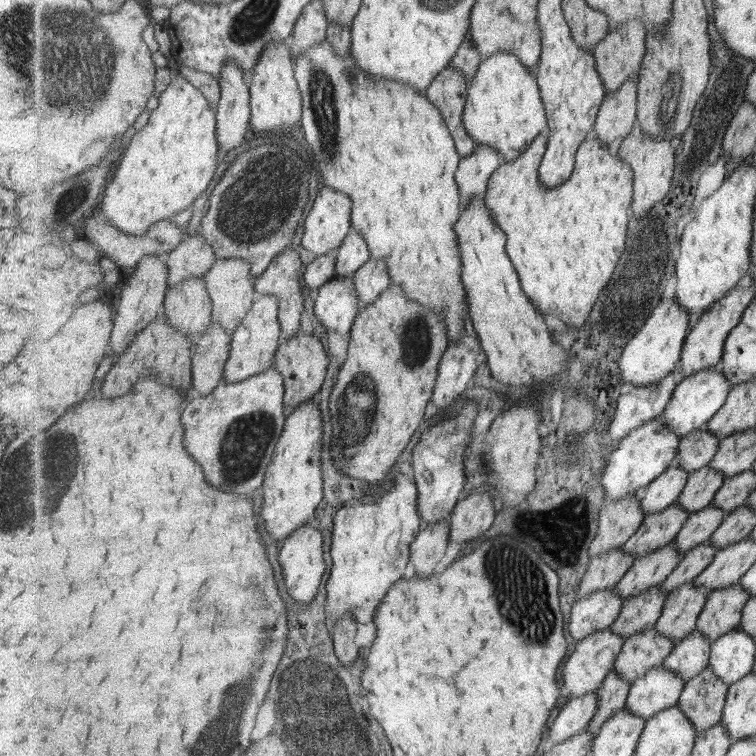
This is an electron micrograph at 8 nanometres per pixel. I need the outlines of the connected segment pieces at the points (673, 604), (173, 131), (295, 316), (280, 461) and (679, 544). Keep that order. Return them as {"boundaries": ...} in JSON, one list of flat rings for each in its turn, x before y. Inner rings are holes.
{"boundaries":[[[688,582,676,588,667,597,664,611,657,621,657,633,681,643,696,630,710,591,704,586]],[[176,73,166,90,160,94,158,107,151,112,147,124,136,131,128,146,118,154,117,166,96,210,103,212,109,224,127,234,141,236,155,225,172,220,173,216,193,202,211,186,217,172,220,142,217,134,217,109,211,108,205,94,185,76]],[[287,248,273,259,269,268,256,279,257,296,277,296,280,298,280,323,282,328,281,342,289,340,301,328,301,314,305,310,304,267,299,252]],[[311,397,308,401,301,403,293,412,289,412,284,424,284,432,280,442,276,446,276,452,266,473,263,484,263,504,260,509,260,518,263,528,273,538,277,544,283,543,291,533,307,525,307,520,315,514,317,506,321,504,325,492,323,492,323,414,319,410,317,398]],[[712,504,699,512,693,512,676,536,674,545,684,556,696,546,710,540,713,533,725,520,726,514,727,512,724,512,722,508,717,508]]]}

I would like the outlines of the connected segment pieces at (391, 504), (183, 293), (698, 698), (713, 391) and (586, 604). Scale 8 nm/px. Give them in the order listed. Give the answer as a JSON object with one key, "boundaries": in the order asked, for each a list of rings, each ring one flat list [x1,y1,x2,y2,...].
{"boundaries":[[[399,473,392,478,392,487,388,492,375,496,361,497,343,503,339,514,335,514,331,541,332,568,326,582,326,616,335,616,337,624,347,613,353,614,359,623,374,620,376,608,380,606,390,588,407,576,409,556,412,556,412,544,424,526,420,516,420,490,415,476]],[[204,275,187,279,177,288,170,288,164,308,168,323,192,338,195,351,197,340,213,322,213,299,207,292]],[[708,667,686,682,677,706,691,719,697,732,705,732,722,722,730,688,731,684,723,682]],[[714,366,684,378,673,391,672,399,663,411,662,423,683,439,694,430,707,426,708,422,724,407,732,388,733,384,729,382,729,379]],[[616,587,598,590,576,601,572,608,569,633,579,643,597,631,605,631,621,614,624,601]]]}

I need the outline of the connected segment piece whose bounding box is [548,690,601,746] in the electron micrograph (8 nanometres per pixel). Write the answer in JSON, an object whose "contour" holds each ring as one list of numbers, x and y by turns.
{"contour":[[597,690,589,692,589,695,570,700,549,727,549,746,565,742,576,734,584,732,599,708,601,705,599,705]]}

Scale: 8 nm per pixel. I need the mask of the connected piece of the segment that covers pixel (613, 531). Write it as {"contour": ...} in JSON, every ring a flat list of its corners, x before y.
{"contour":[[641,495,623,500,613,500,602,506,599,512,599,530,591,543,590,556,606,554,624,546,644,523]]}

